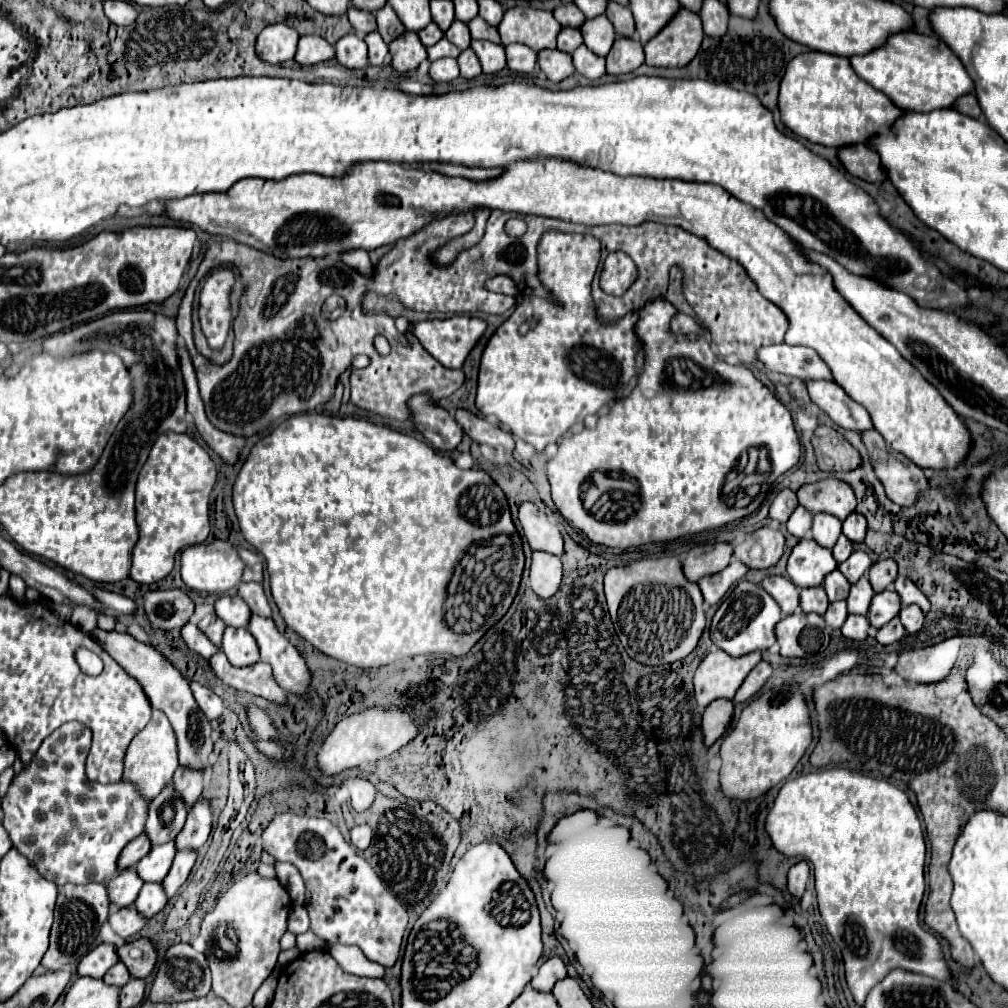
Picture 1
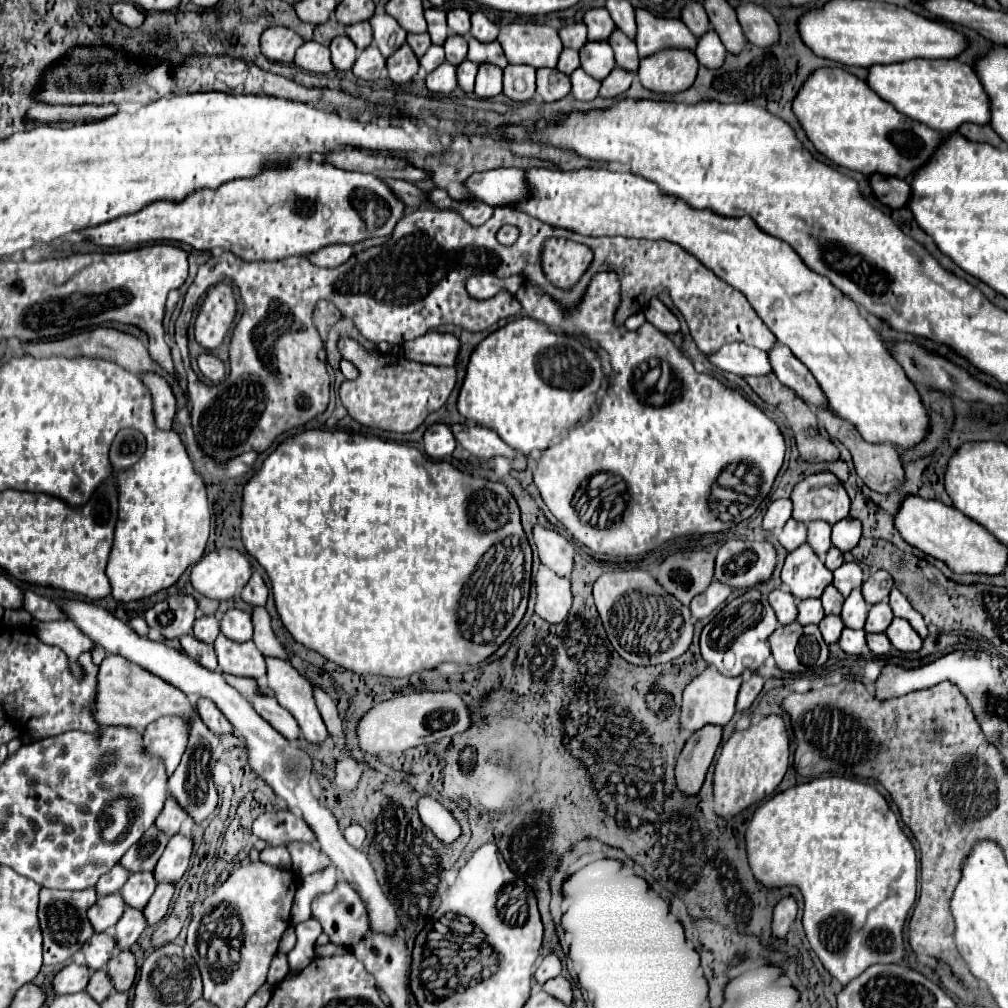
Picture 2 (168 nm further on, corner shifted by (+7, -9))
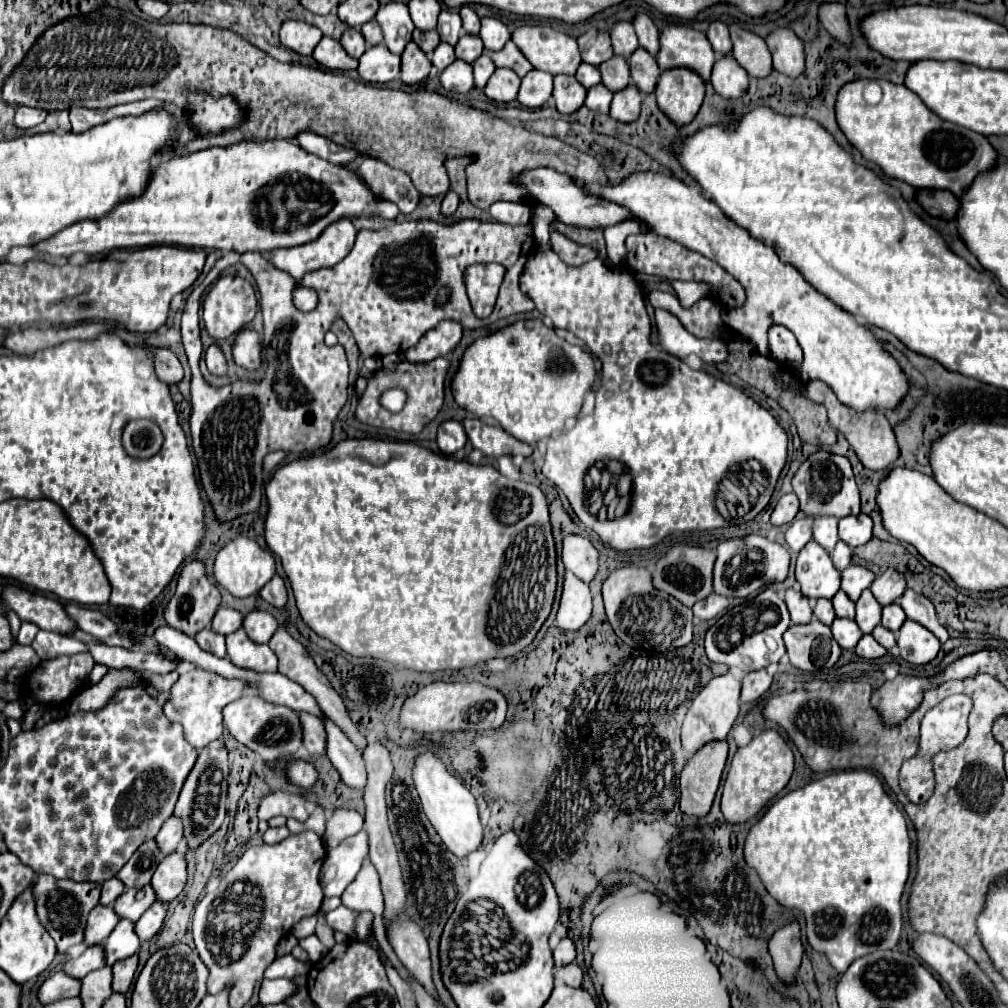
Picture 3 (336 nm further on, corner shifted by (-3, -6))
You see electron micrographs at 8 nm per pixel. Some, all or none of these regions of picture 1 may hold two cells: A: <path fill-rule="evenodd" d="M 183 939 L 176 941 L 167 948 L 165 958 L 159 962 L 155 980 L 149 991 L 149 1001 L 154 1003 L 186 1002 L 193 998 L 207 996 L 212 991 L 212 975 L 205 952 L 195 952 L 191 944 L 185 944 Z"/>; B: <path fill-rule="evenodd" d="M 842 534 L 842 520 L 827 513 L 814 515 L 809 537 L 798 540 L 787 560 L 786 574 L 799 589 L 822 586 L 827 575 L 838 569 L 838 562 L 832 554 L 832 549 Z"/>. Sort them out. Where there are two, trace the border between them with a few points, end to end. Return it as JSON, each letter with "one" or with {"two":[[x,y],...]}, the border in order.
{"A":"one","B":{"two":[[808,537],[814,539],[820,545],[831,549]]}}

